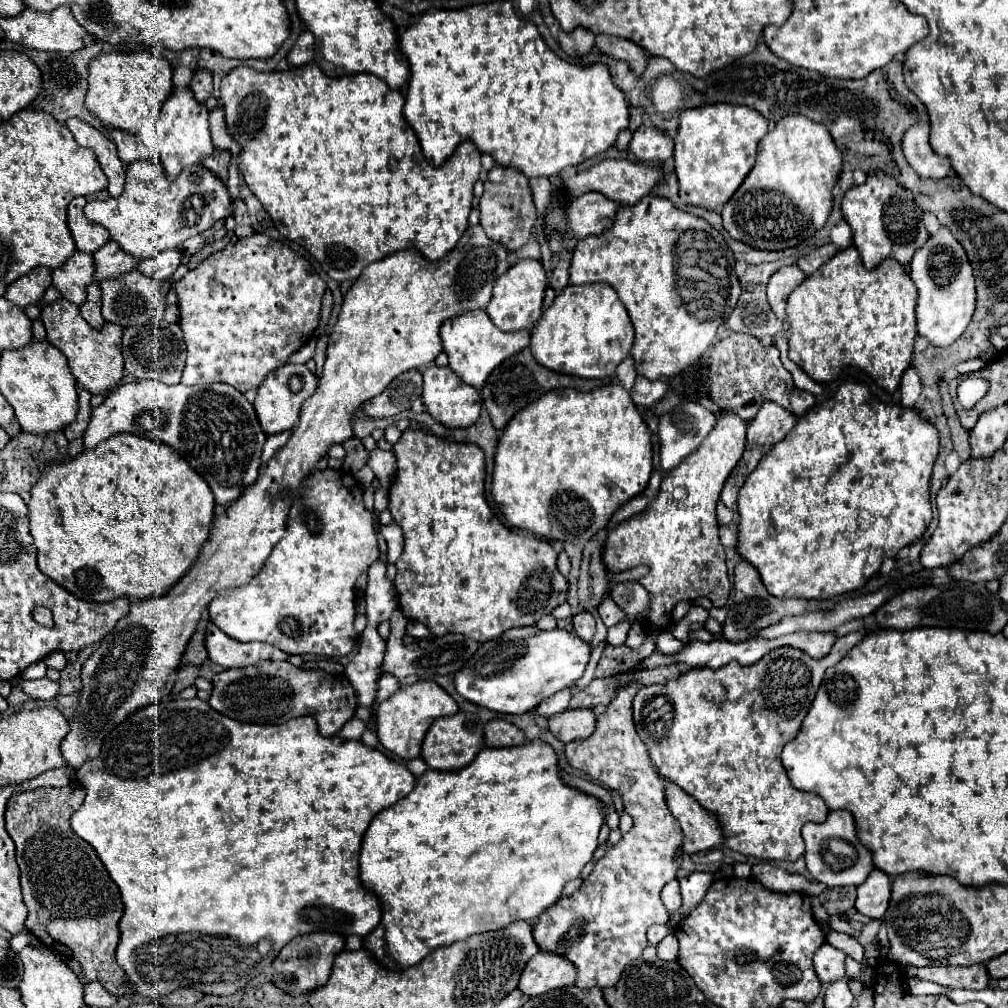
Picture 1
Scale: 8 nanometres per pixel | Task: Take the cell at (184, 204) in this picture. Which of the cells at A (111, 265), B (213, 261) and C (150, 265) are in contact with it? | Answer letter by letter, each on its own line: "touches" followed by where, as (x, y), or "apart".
A: touches (123, 249)
B: apart
C: touches (158, 253)

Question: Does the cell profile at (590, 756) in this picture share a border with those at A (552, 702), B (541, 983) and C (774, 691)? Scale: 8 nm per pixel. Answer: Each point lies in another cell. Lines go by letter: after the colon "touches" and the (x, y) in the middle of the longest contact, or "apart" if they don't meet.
A: apart
B: touches (567, 960)
C: touches (641, 738)

